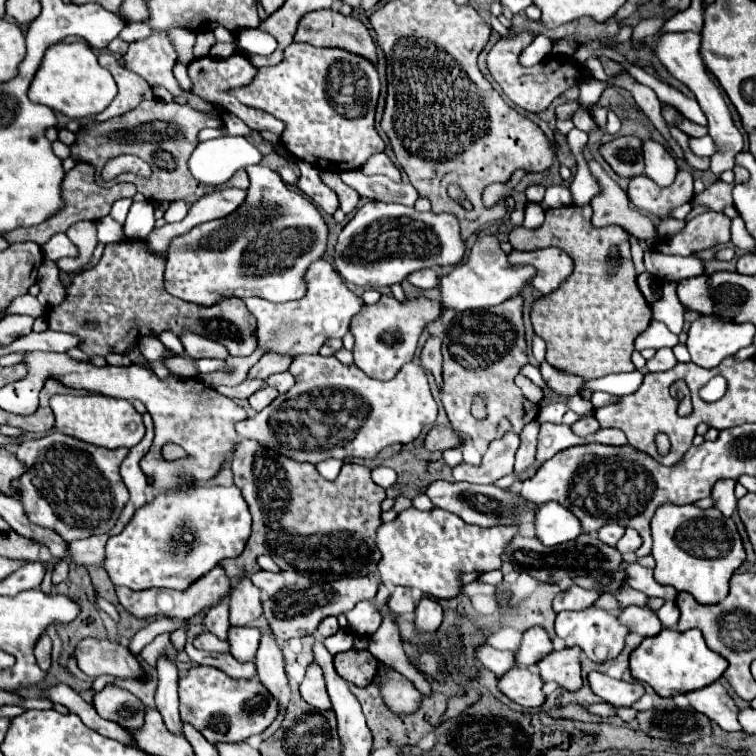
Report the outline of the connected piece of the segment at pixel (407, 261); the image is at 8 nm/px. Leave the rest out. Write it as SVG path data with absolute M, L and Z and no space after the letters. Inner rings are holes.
M368 201L358 209L354 219L342 229L336 245L336 269L354 285L390 287L402 283L410 273L428 267L460 265L466 243L460 237L458 219L450 213L420 213L400 203Z

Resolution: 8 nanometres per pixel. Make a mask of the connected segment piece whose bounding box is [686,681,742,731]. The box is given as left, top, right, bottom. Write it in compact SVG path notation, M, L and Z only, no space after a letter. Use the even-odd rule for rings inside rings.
M720 681L686 693L690 705L700 711L702 715L706 715L710 721L718 723L724 731L742 731L740 723L738 723L738 707L734 703L734 699L728 695L728 691L724 689L724 685Z

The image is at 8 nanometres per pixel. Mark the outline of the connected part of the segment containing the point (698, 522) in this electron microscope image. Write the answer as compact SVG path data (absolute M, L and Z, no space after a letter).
M664 503L656 509L652 519L652 557L656 559L654 577L662 585L672 585L676 591L690 593L700 605L716 605L720 603L730 589L730 577L734 571L746 561L746 551L742 545L742 537L732 519L724 517L718 509L700 509L696 505L674 505Z

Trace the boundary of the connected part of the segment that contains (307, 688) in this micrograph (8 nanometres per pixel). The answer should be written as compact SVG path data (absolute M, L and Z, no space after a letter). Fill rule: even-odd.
M312 663L308 667L308 673L304 677L304 681L300 683L300 693L302 693L302 699L312 705L314 709L318 711L328 711L332 709L332 703L330 703L330 697L326 693L326 687L324 687L324 677L322 677L322 671L320 667L316 667L316 663Z

